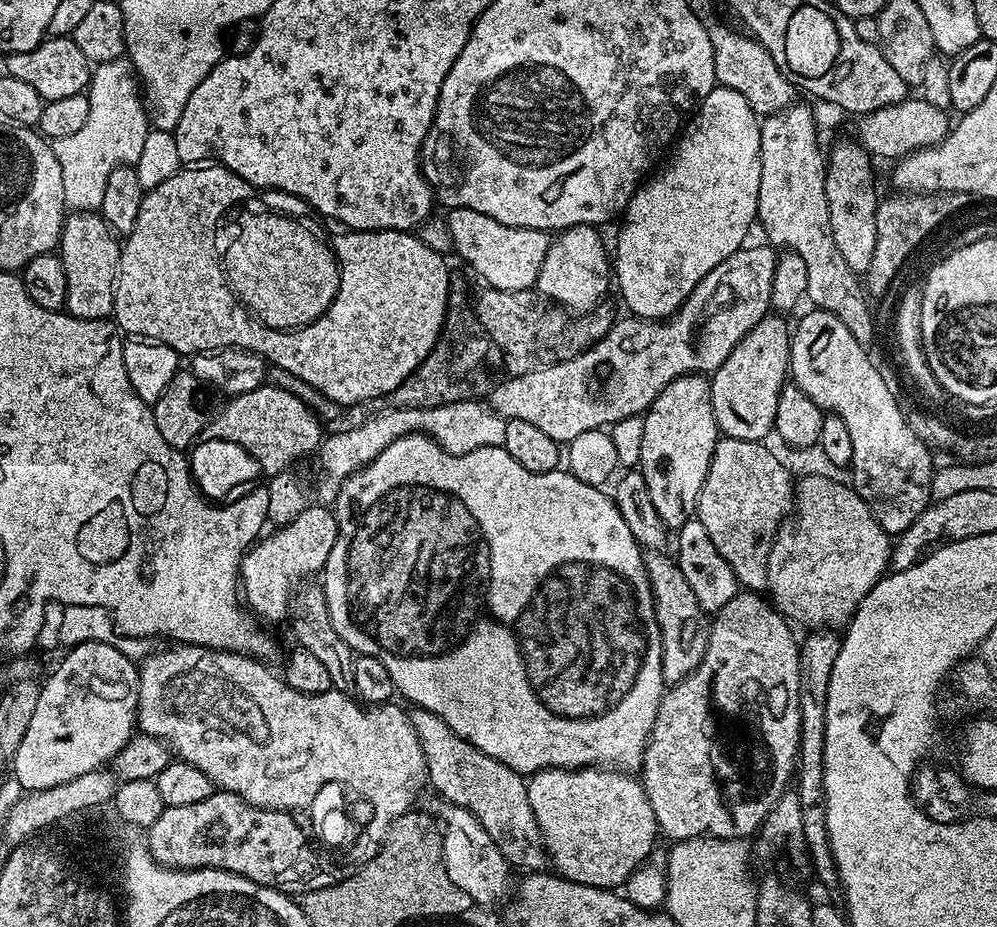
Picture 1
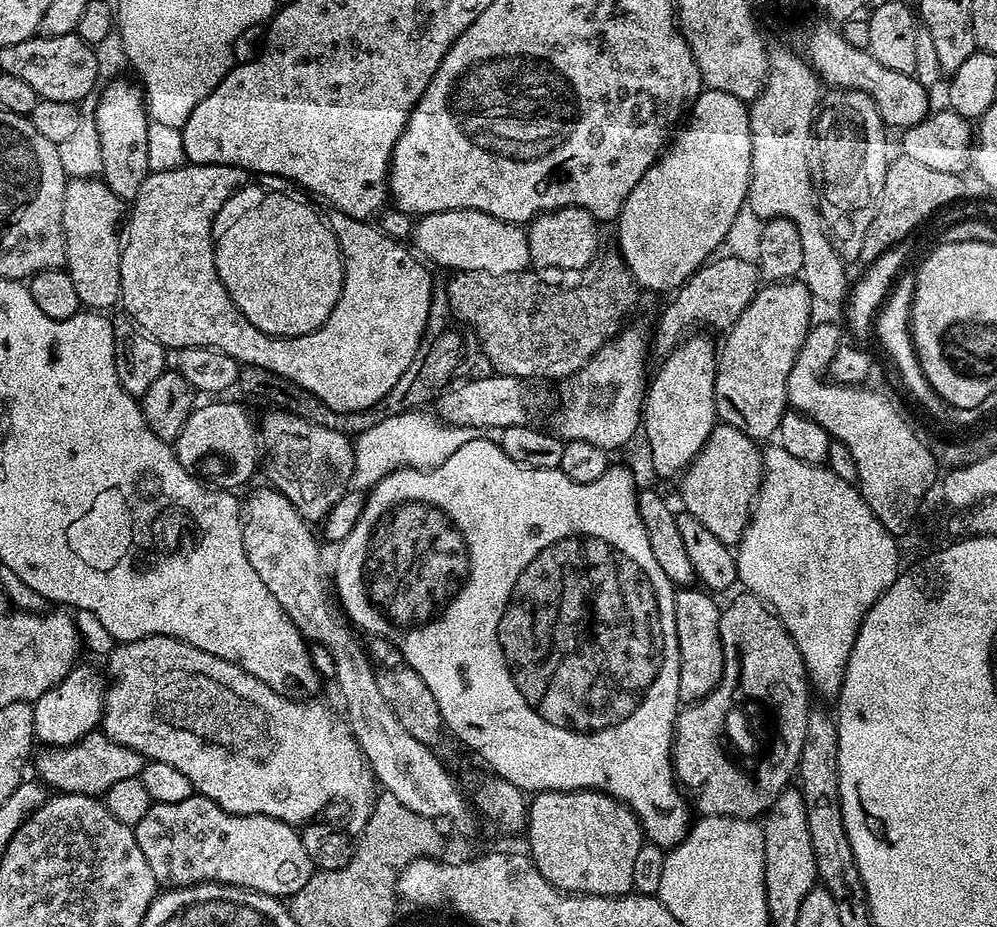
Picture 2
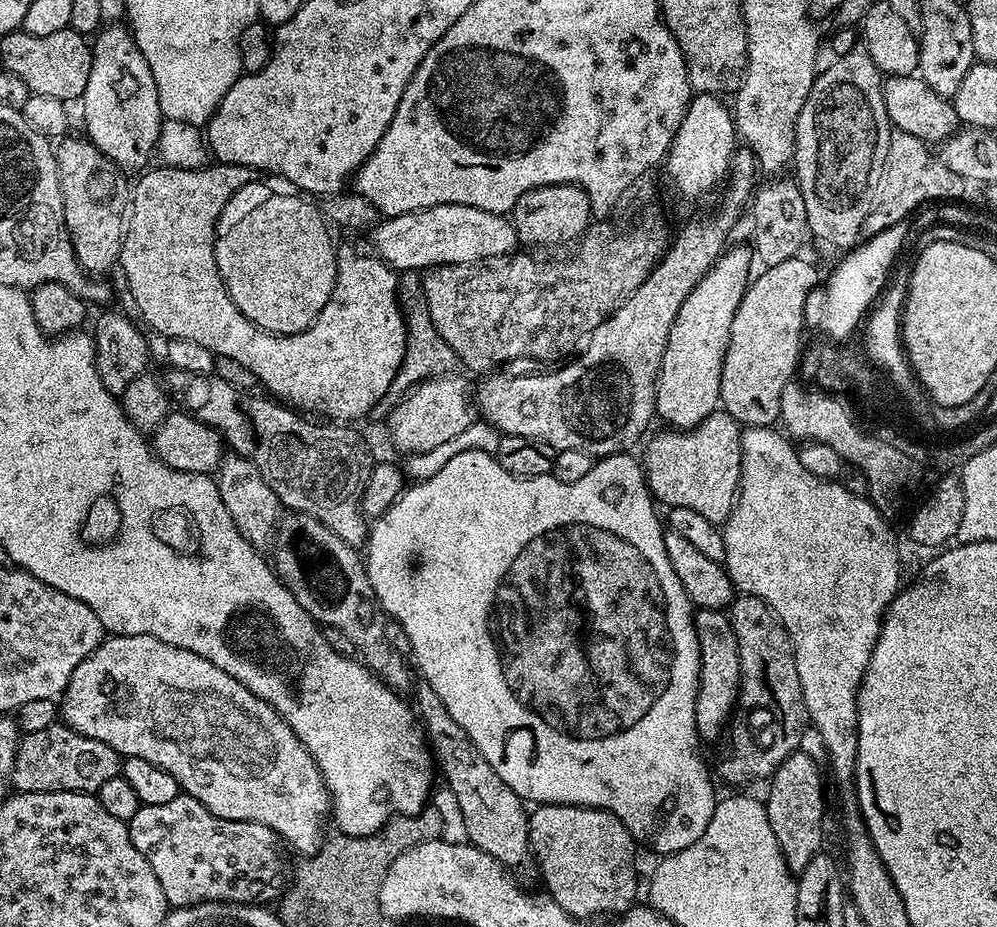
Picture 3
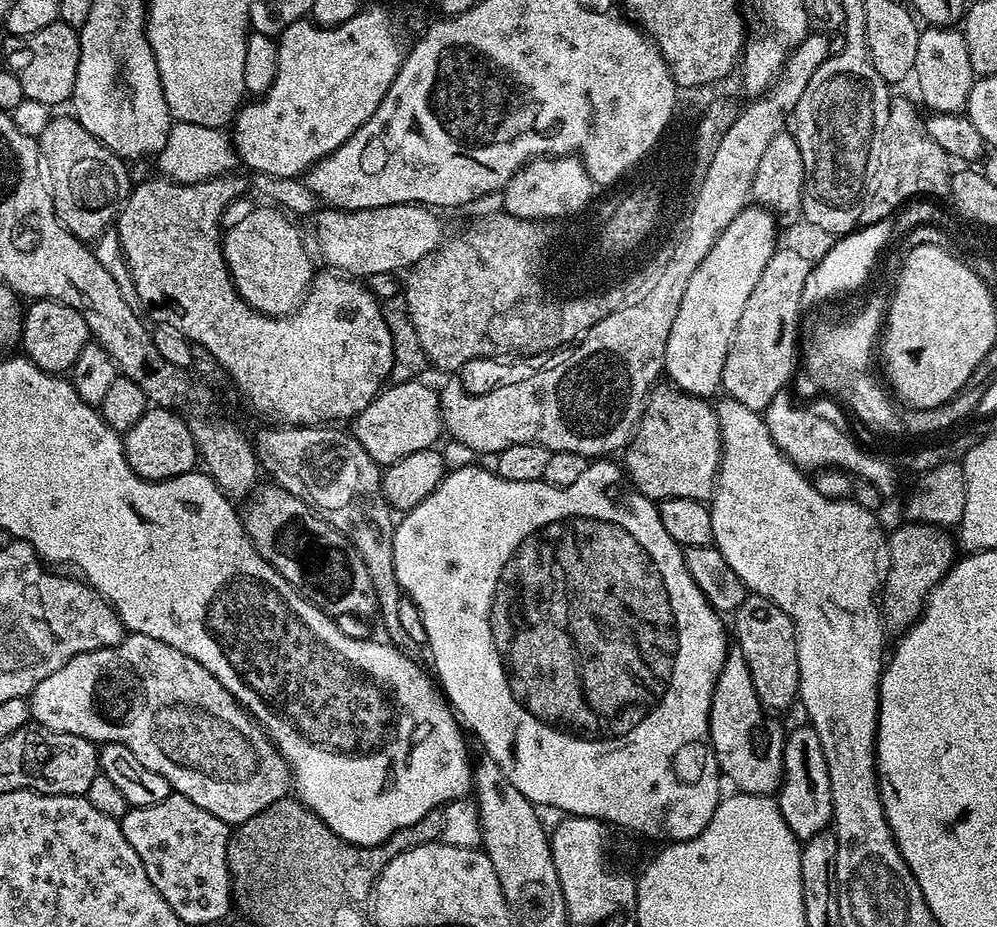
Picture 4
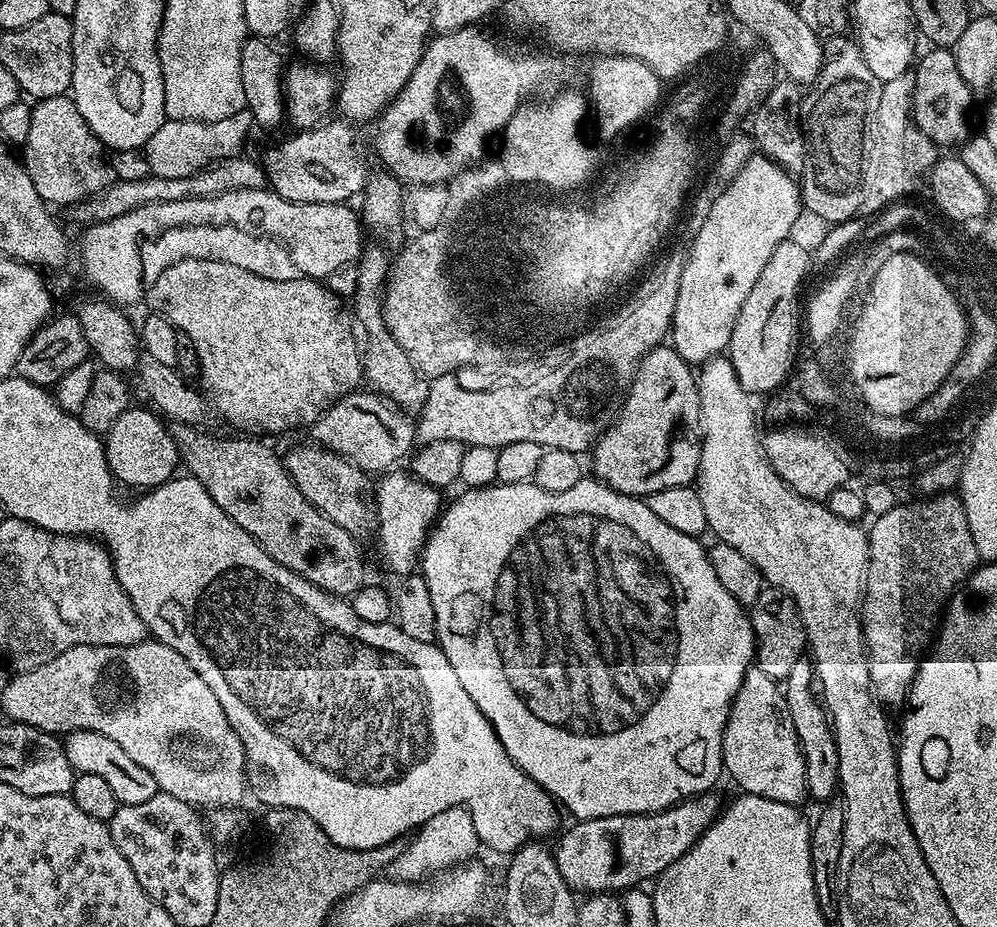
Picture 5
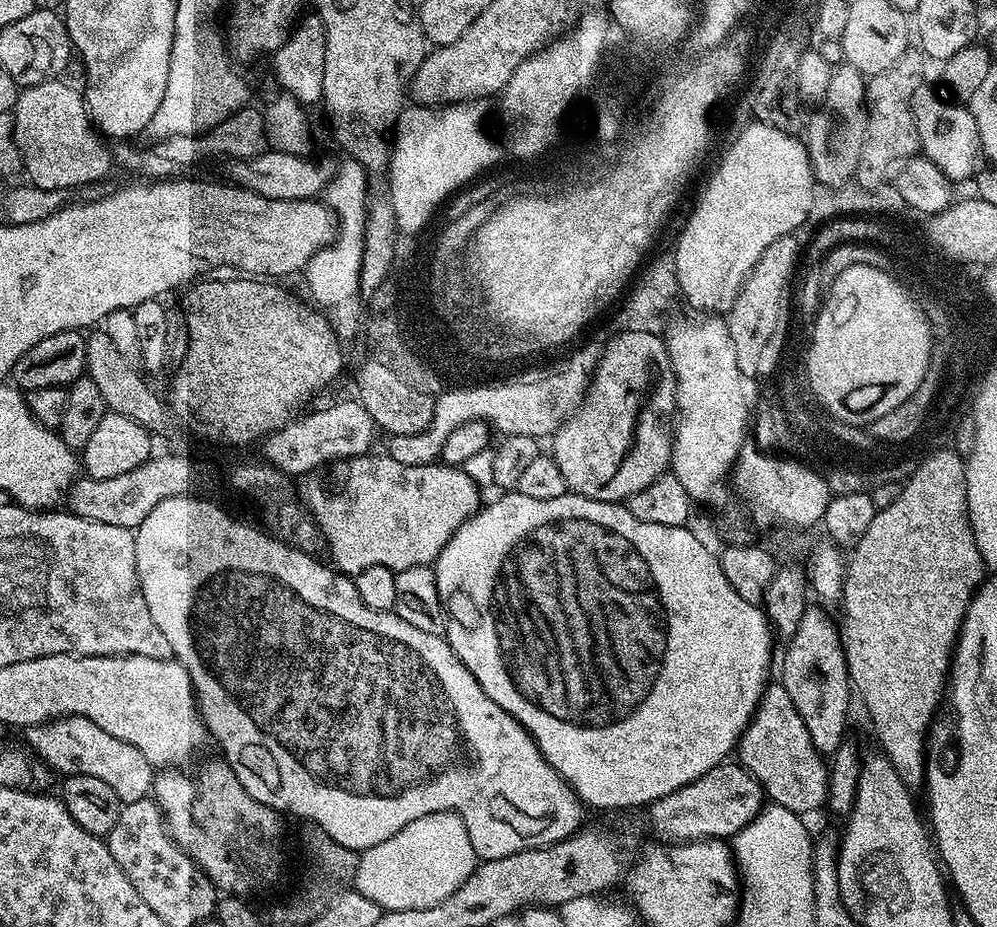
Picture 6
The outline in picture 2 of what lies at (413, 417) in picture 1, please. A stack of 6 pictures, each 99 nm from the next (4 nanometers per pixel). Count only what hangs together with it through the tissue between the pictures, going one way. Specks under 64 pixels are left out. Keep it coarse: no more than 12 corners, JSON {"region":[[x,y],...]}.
{"region":[[422,410],[355,437],[355,491],[437,468],[475,429]]}

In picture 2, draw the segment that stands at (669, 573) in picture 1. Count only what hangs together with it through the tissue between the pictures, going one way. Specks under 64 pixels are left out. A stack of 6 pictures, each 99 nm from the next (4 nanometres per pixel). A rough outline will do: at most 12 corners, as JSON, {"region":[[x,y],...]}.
{"region":[[676,593],[681,701],[711,697],[724,673],[721,605]]}

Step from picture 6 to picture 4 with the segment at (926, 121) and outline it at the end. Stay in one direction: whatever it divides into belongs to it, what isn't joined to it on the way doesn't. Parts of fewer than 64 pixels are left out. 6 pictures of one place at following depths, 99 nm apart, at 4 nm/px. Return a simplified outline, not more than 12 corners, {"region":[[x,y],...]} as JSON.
{"region":[[928,26],[914,81],[923,107],[963,113],[974,73],[963,31]]}

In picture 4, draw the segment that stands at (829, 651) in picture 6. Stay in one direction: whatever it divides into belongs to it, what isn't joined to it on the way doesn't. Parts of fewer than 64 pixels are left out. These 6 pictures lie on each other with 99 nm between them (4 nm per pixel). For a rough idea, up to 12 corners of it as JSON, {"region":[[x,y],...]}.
{"region":[[810,726],[784,738],[778,803],[803,842],[832,824],[830,770]]}

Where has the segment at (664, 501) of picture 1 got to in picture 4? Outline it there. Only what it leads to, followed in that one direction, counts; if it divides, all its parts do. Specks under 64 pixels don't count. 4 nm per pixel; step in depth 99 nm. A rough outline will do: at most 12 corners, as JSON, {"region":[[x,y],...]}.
{"region":[[743,208],[686,285],[664,372],[712,398],[777,217]]}

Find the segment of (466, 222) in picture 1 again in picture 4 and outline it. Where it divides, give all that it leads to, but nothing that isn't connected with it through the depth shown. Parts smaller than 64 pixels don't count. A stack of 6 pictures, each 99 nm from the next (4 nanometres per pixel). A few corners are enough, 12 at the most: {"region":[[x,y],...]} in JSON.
{"region":[[431,207],[314,216],[325,265],[403,273],[446,240]]}

